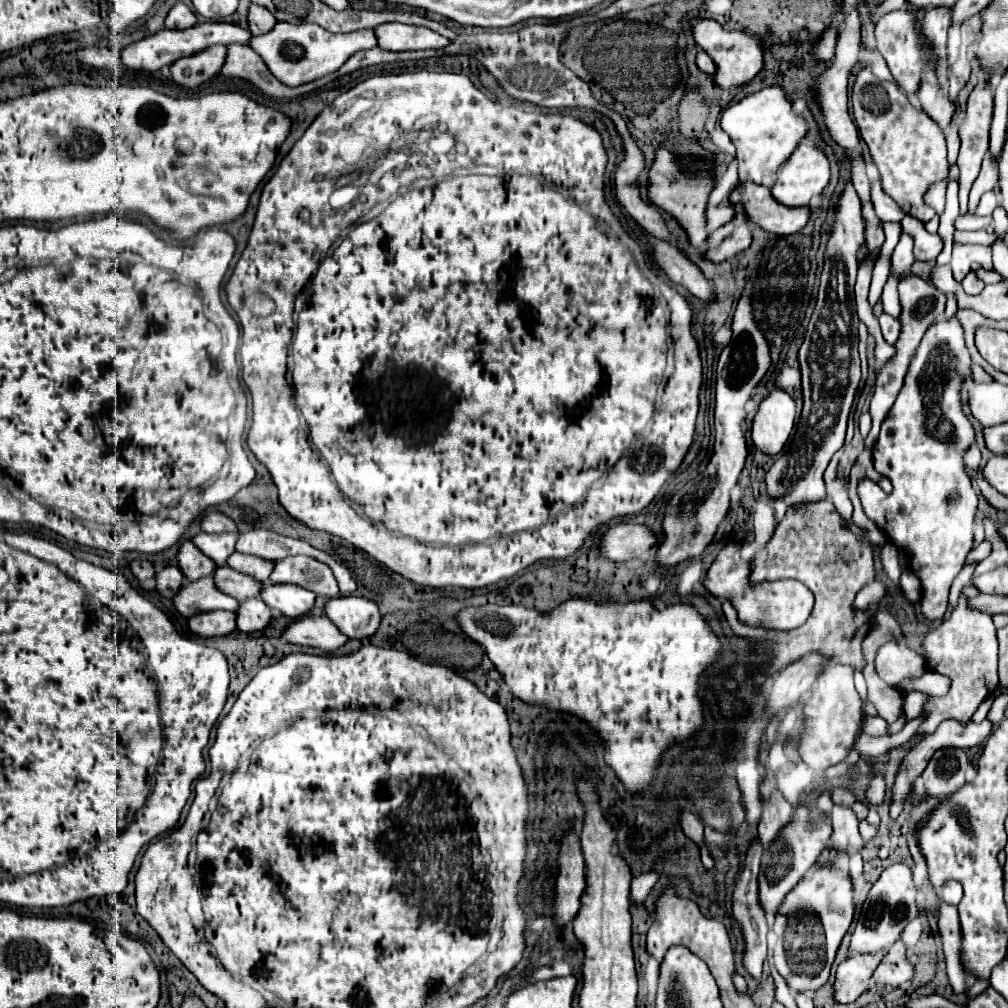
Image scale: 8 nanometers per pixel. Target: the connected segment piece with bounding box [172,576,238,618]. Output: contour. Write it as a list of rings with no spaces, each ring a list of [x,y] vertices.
[[[204,576],[194,582],[186,580],[180,586],[180,590],[174,594],[172,602],[184,618],[204,610],[236,610],[236,604],[238,604],[238,600],[234,600],[232,596],[222,594],[214,586],[210,576]]]

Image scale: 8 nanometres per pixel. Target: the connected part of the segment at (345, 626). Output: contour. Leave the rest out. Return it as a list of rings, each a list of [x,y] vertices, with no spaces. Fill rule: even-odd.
[[[360,596],[332,598],[324,606],[322,614],[328,616],[330,622],[352,640],[372,636],[380,624],[378,606]]]

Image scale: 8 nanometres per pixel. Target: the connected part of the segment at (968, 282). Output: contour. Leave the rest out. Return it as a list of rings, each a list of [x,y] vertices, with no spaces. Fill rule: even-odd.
[[[970,272],[970,274],[964,278],[962,288],[964,288],[966,294],[980,294],[982,288],[984,288],[984,282],[982,282],[980,278],[976,278],[976,276]]]

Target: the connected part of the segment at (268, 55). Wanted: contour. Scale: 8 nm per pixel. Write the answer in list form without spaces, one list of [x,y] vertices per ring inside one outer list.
[[[276,22],[276,26],[262,34],[252,36],[250,46],[258,52],[268,66],[268,70],[288,86],[300,86],[304,82],[312,82],[322,78],[334,70],[338,70],[352,54],[358,50],[368,50],[376,46],[376,38],[372,30],[356,30],[348,34],[332,34],[318,24],[290,24],[290,22]]]

